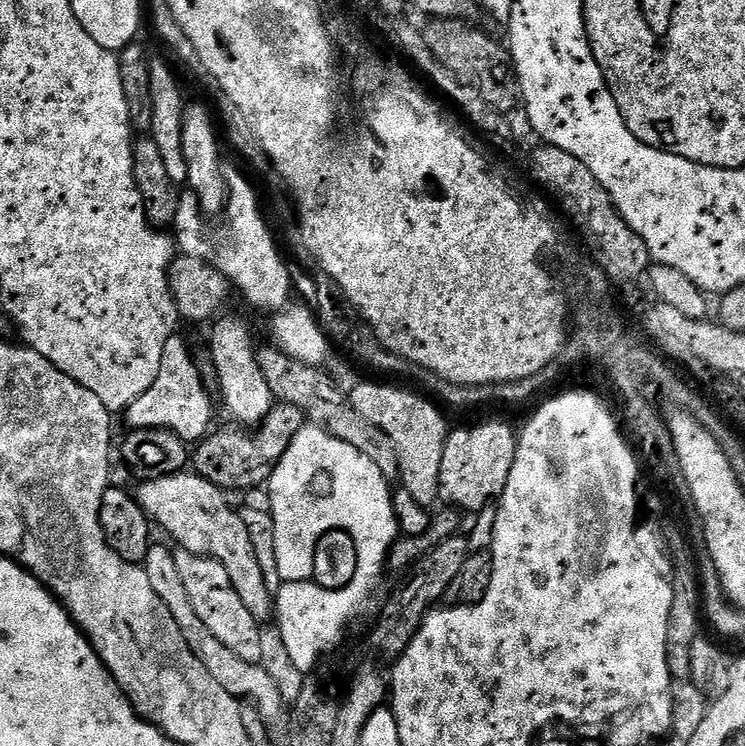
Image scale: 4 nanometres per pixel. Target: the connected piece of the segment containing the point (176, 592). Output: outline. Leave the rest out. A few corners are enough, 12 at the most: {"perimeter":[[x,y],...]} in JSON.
{"perimeter":[[153,543],[142,567],[182,638],[231,696],[269,726],[286,703],[260,663],[222,646],[194,610],[176,552]]}

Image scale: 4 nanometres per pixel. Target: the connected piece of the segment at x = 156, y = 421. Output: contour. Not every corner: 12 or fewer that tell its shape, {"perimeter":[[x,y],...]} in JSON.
{"perimeter":[[177,334],[158,378],[126,409],[127,427],[168,428],[199,442],[212,396]]}

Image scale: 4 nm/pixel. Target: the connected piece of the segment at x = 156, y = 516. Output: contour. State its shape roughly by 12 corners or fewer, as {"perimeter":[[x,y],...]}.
{"perimeter":[[195,471],[135,489],[149,521],[226,569],[261,622],[274,616],[248,524]]}

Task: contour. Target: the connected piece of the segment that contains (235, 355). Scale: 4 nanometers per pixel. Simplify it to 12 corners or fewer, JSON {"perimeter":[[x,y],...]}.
{"perimeter":[[232,316],[211,325],[220,396],[237,425],[259,426],[274,397],[257,345]]}

